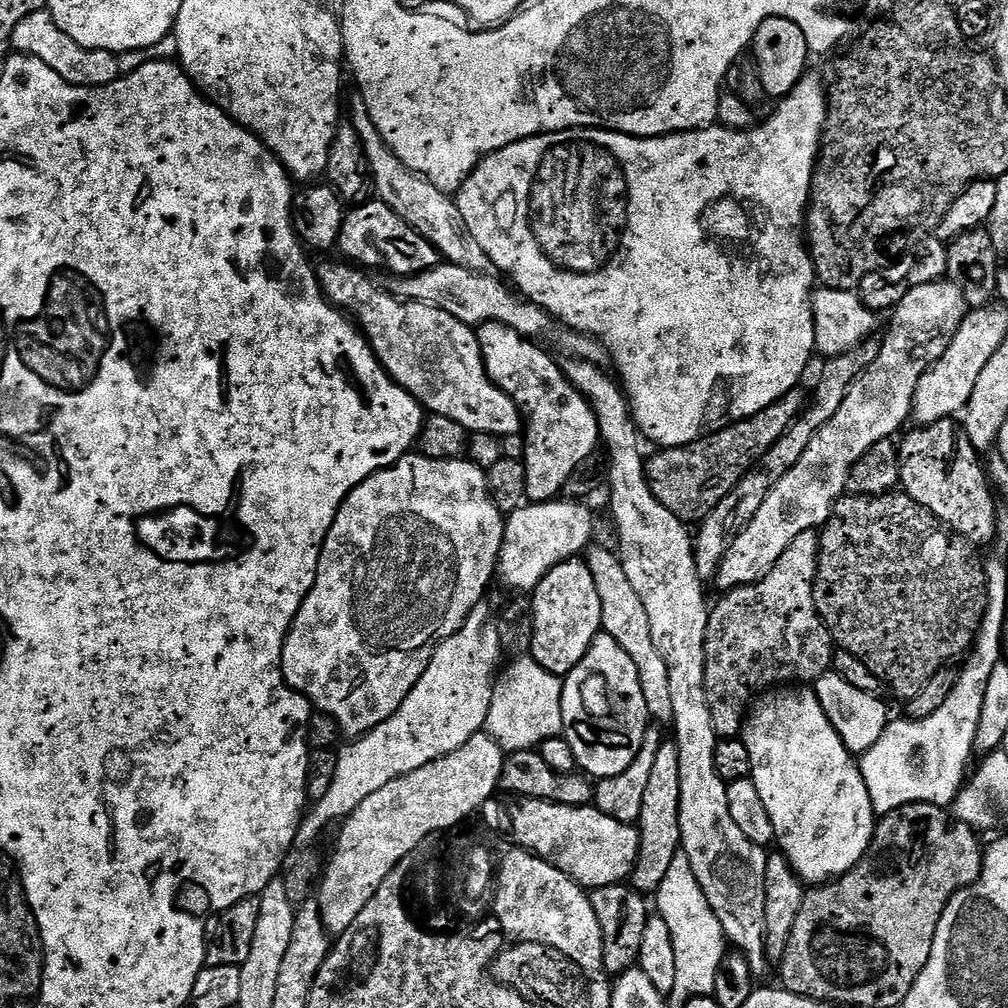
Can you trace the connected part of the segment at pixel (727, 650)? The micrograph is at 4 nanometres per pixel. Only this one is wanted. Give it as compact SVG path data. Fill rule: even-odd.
M746 584L724 594L716 609L713 607L708 613L704 639L704 678L708 683L708 704L712 707L712 724L716 729L724 734L741 731L746 709L757 695L756 684L760 684L760 680L768 680L773 686L781 682L814 682L832 668L834 641L804 636L804 632L812 632L812 628L816 628L816 624L812 624L812 612L804 612L804 620L784 620L784 616L776 612L776 592L768 592L768 584Z

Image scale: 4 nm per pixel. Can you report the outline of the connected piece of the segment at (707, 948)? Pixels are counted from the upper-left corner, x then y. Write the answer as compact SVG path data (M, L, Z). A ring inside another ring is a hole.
M677 854L674 862L670 862L670 870L666 870L666 878L662 878L662 886L654 894L655 911L670 928L674 950L676 951L678 974L676 975L674 990L670 993L670 1000L673 1005L687 1006L695 996L712 996L714 980L720 969L720 963L723 962L726 955L724 927L720 925L720 920L716 917L715 907L712 904L708 905L708 896L700 889L700 882L702 884L701 877L690 862L690 858Z

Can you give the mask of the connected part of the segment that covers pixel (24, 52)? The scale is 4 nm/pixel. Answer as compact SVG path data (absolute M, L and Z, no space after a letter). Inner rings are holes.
M41 10L22 18L12 31L11 47L21 56L33 56L50 66L56 76L79 88L106 88L119 80L122 73L117 53L106 50L90 50L78 46L65 32L58 30L54 18L47 10Z

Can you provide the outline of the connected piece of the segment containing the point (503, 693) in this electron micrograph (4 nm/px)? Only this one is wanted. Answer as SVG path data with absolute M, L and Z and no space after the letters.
M525 654L513 659L512 664L501 676L495 677L490 698L490 714L486 714L483 731L498 745L505 754L510 752L527 752L539 749L539 744L547 742L551 736L559 737L564 730L562 722L562 690L561 677L550 674L531 655Z

